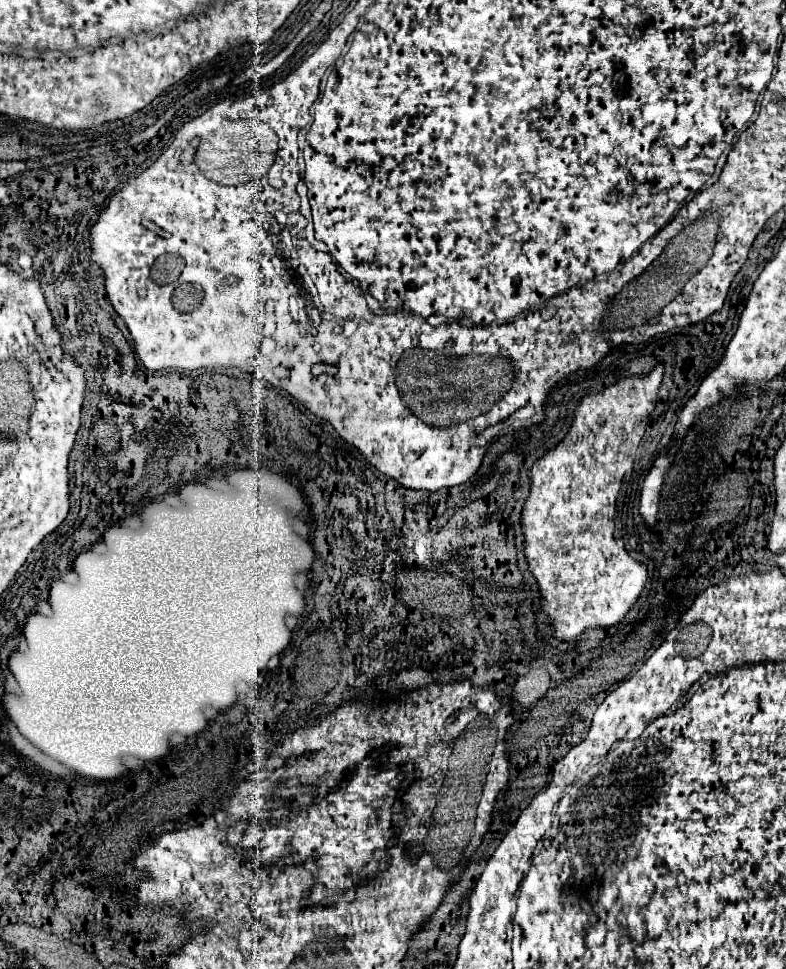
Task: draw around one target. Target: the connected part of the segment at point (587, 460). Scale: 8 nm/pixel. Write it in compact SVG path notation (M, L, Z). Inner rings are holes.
M658 363L648 373L618 379L596 395L584 395L574 411L566 437L536 459L528 471L530 493L520 513L524 555L538 583L542 597L540 609L552 619L550 627L560 641L576 641L588 627L610 627L620 623L644 591L648 577L646 565L634 561L624 549L624 543L614 537L614 511L616 497L624 487L624 479L632 469L636 449L648 427L650 413L656 407L662 377L664 363Z

